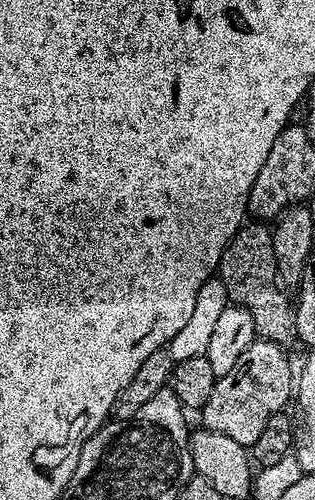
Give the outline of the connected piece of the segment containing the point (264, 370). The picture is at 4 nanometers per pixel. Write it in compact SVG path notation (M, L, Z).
M255 338L228 373L214 380L212 397L200 409L201 426L208 431L224 433L232 441L240 441L247 449L253 448L256 437L264 430L268 417L279 414L286 402L292 399L292 379L290 383L290 359L285 355L283 344L267 339Z

